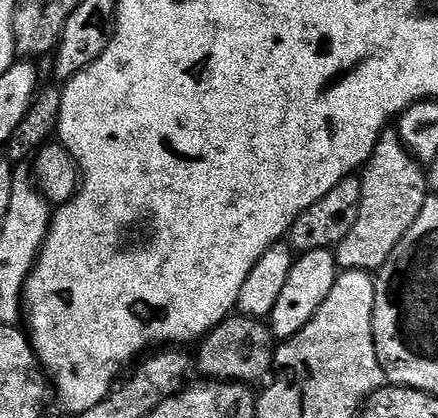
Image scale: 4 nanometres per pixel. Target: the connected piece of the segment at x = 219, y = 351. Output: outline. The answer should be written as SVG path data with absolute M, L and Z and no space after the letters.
M230 315L221 325L216 325L200 342L197 357L195 353L195 365L201 368L200 376L215 381L231 381L234 383L254 383L265 372L268 374L273 369L273 355L275 352L275 338L272 329L264 320L256 317L242 317Z

